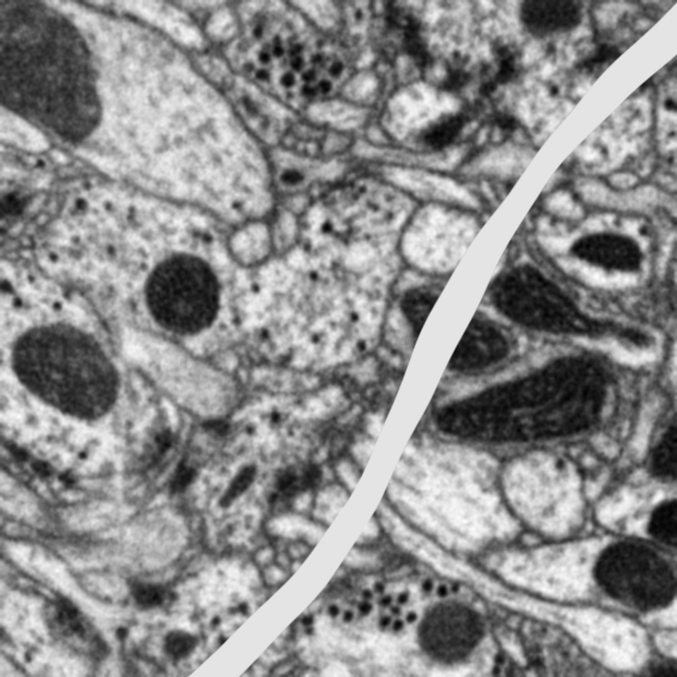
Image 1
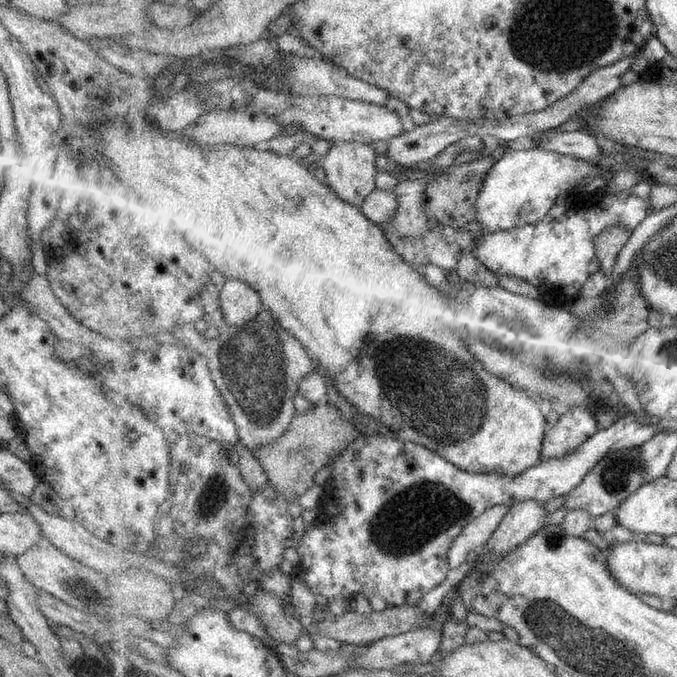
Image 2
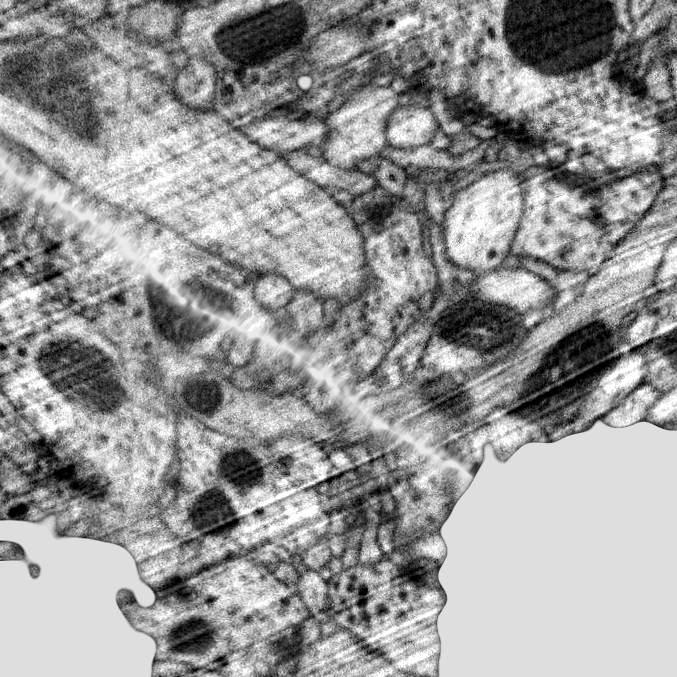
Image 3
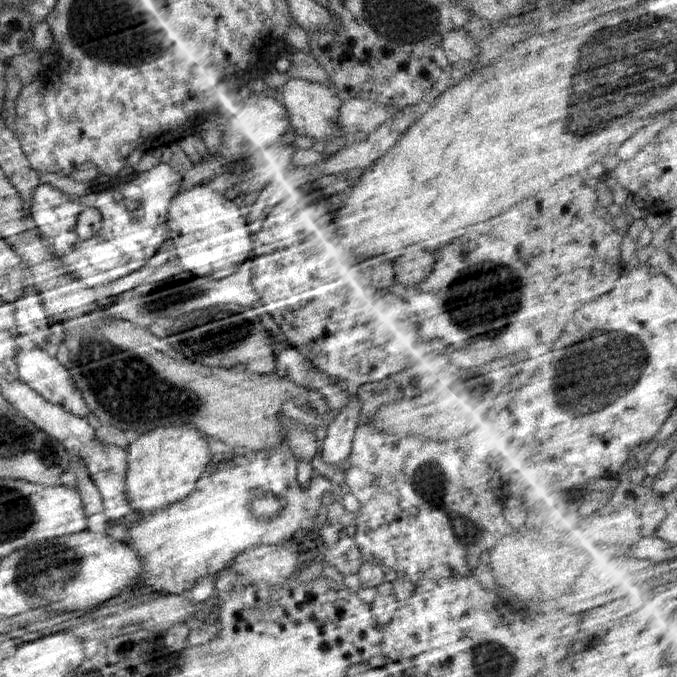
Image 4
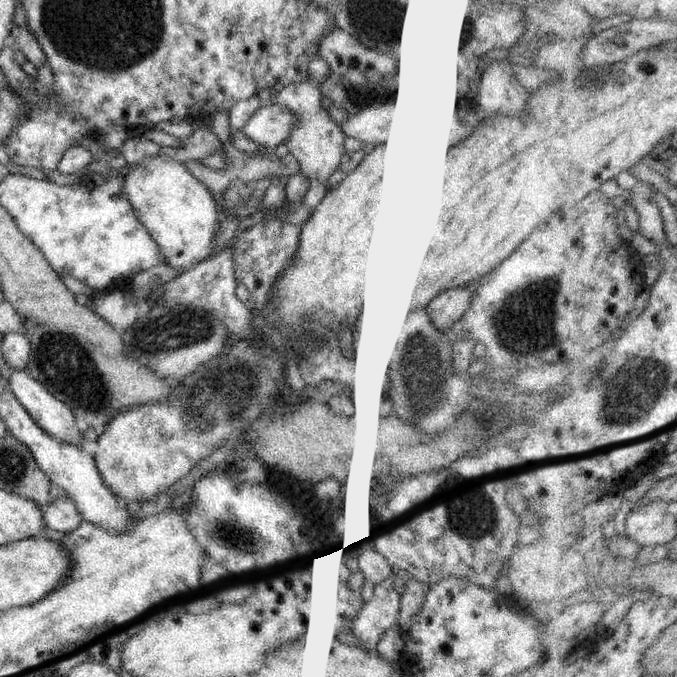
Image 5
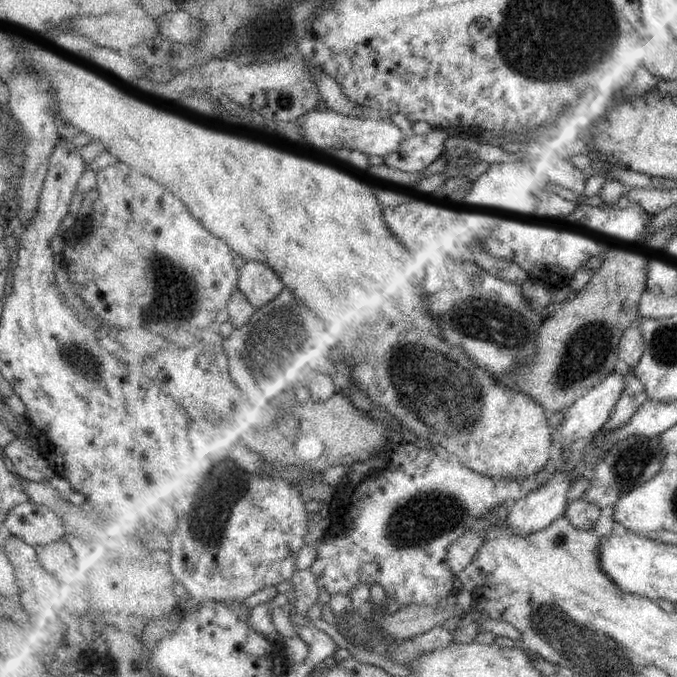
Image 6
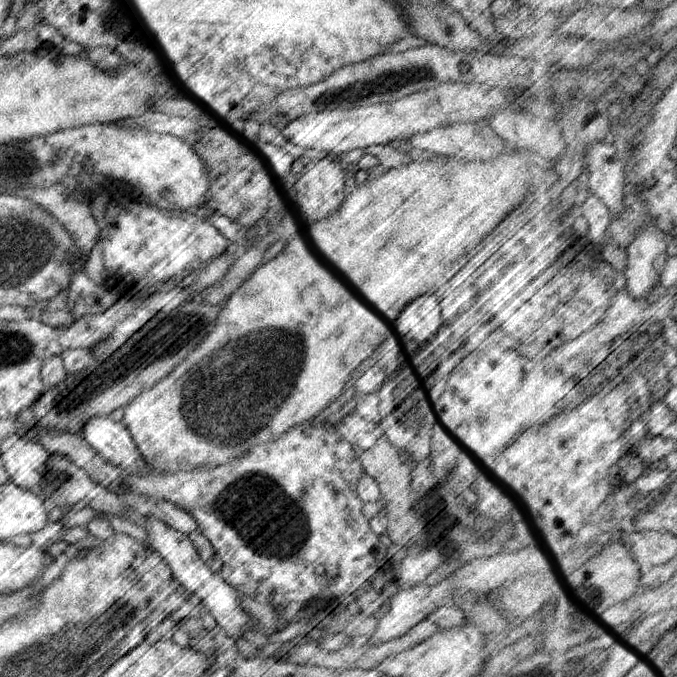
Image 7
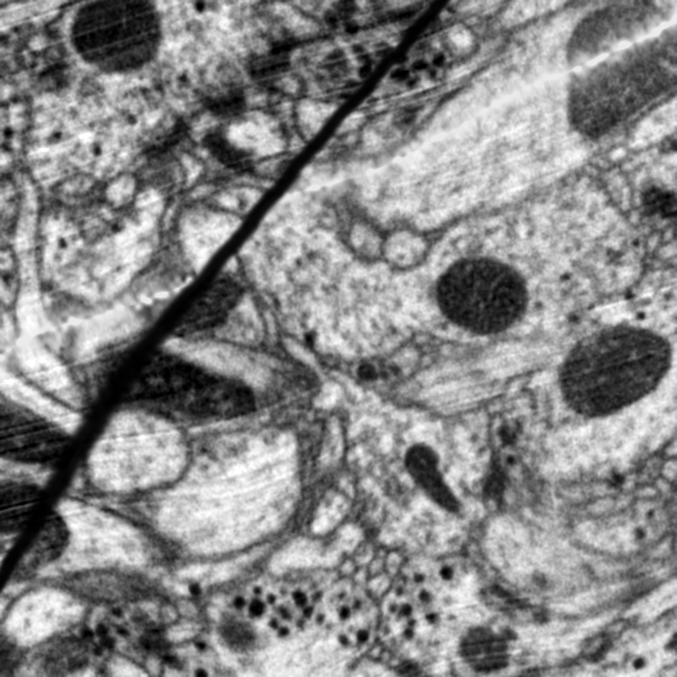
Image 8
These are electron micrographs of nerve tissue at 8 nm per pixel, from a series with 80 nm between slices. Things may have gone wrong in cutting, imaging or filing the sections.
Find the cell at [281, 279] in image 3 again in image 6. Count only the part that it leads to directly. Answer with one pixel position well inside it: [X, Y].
[259, 284]

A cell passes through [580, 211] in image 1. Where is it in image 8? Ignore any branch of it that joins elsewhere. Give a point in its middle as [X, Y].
[119, 193]

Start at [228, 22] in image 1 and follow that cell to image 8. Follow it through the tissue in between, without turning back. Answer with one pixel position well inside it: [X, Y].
[460, 42]

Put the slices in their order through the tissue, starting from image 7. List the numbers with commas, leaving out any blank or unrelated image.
7, 2, 6, 5, 3, 4, 8, 1

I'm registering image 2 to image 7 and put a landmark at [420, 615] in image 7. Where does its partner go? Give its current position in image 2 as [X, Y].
[260, 622]

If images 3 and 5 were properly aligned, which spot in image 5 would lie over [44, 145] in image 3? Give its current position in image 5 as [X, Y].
[648, 141]

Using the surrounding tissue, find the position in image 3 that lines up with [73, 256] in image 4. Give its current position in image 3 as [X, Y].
[612, 243]

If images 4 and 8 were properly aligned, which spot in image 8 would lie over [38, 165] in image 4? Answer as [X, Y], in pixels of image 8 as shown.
[39, 173]

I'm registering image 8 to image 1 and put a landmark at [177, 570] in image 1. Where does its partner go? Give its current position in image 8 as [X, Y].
[486, 573]

